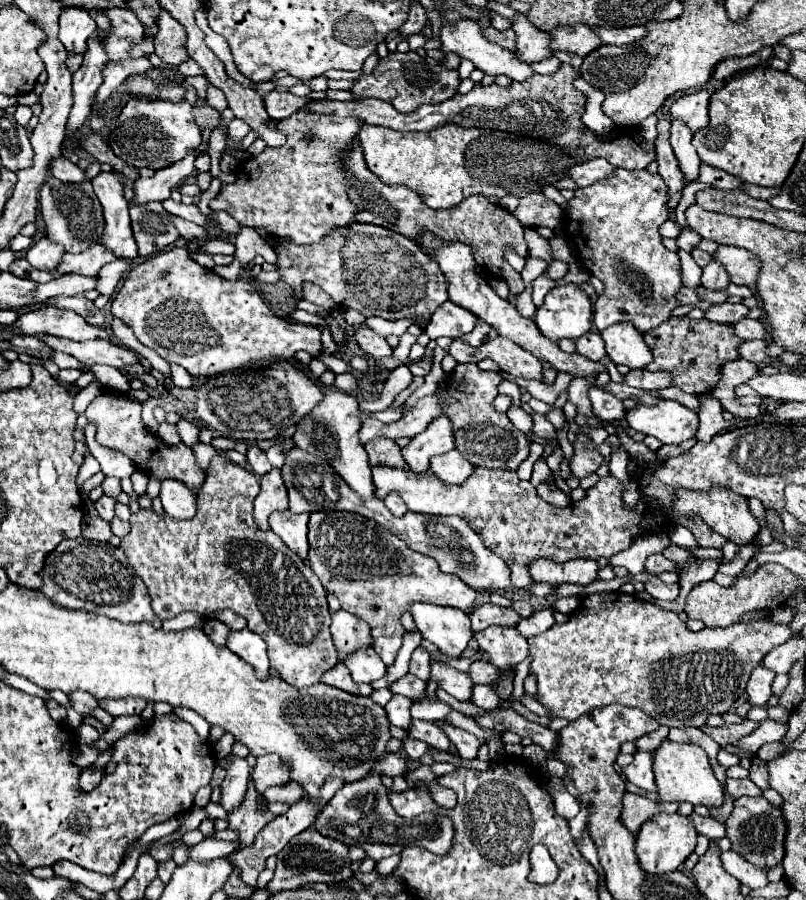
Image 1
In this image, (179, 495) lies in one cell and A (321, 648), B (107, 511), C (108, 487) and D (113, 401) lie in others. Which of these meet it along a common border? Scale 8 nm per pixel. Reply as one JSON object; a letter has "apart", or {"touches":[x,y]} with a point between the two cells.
{"A":{"touches":[188,518]},"B":"apart","C":"apart","D":{"touches":[180,481]}}

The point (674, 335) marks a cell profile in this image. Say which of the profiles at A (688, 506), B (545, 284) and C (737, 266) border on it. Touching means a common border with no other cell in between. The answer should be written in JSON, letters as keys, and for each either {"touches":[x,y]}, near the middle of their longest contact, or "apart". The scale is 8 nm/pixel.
{"A":"apart","B":"apart","C":"apart"}

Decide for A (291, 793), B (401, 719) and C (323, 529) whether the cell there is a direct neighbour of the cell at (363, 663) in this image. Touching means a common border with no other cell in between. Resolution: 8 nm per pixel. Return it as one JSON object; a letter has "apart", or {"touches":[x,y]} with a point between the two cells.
{"A":"apart","B":"apart","C":{"touches":[379,656]}}

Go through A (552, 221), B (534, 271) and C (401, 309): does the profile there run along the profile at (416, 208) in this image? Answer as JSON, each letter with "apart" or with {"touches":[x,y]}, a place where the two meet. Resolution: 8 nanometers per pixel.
{"A":{"touches":[518,220]},"B":{"touches":[521,278]},"C":{"touches":[388,229]}}

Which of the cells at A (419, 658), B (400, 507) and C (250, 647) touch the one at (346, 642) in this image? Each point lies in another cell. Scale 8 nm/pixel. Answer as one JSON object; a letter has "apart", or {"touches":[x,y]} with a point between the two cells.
{"A":"apart","B":"apart","C":"apart"}

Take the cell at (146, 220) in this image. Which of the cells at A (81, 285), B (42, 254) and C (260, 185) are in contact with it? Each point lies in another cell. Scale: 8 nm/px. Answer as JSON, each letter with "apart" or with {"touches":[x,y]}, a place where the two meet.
{"A":"apart","B":"apart","C":"apart"}

